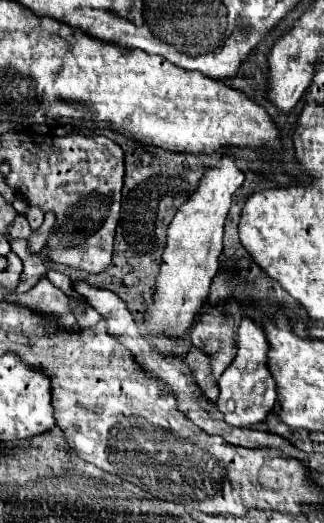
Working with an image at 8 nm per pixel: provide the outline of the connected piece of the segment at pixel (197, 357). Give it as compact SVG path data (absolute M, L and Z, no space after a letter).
M192 347L184 361L190 365L196 383L202 389L204 396L215 403L219 396L219 388L218 383L212 377L212 361L210 361L210 357L206 353L198 351L196 347Z

